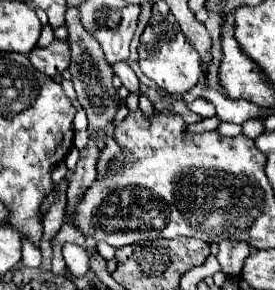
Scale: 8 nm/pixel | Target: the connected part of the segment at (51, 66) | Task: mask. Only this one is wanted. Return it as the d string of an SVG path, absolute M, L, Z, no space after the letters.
M54 41L50 47L34 47L28 53L28 59L36 71L54 77L68 69L70 65L70 49L66 41Z

